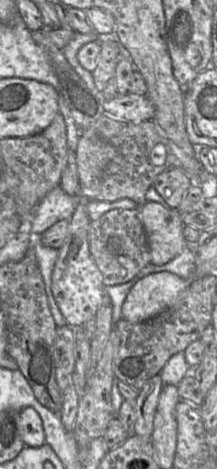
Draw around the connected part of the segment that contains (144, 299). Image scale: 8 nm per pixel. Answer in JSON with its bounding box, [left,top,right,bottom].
[122,272,188,323]

